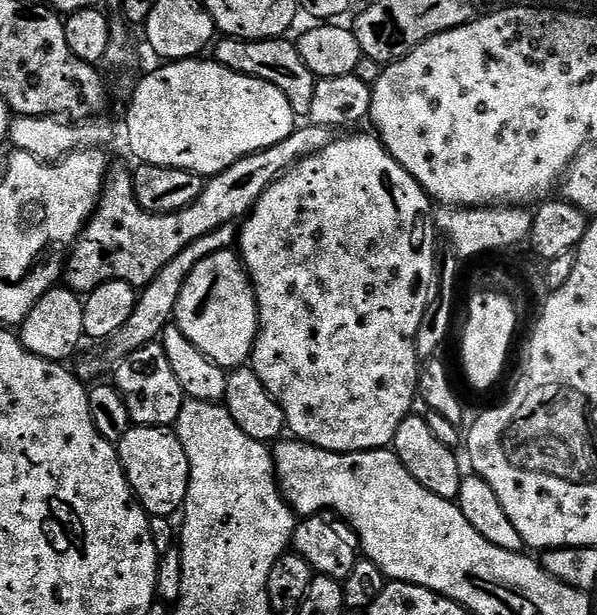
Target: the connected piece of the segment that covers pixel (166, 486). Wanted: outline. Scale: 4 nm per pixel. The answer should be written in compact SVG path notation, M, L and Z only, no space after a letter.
M133 425L122 436L118 444L120 463L128 477L128 483L135 494L137 502L148 511L152 518L171 519L172 513L179 511L186 500L186 492L190 484L190 464L186 456L186 448L178 440L178 436L171 429L162 426L137 426Z

